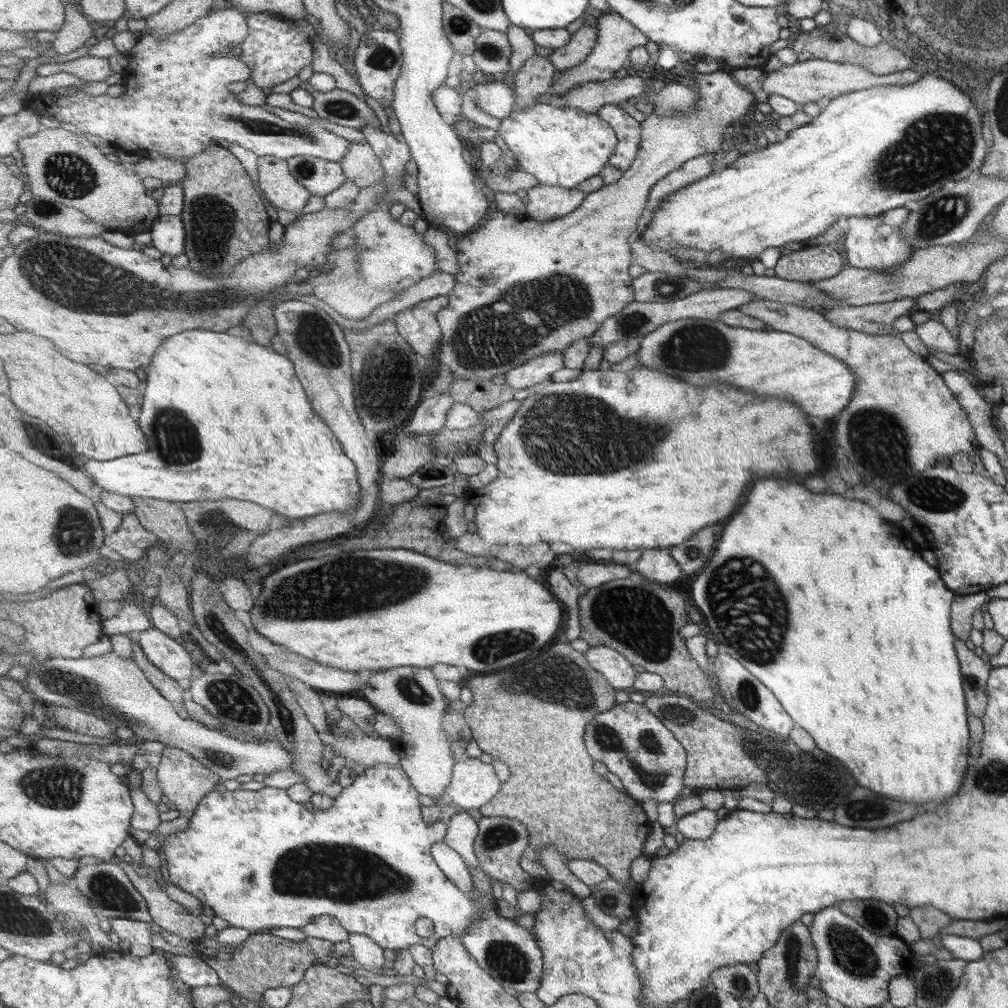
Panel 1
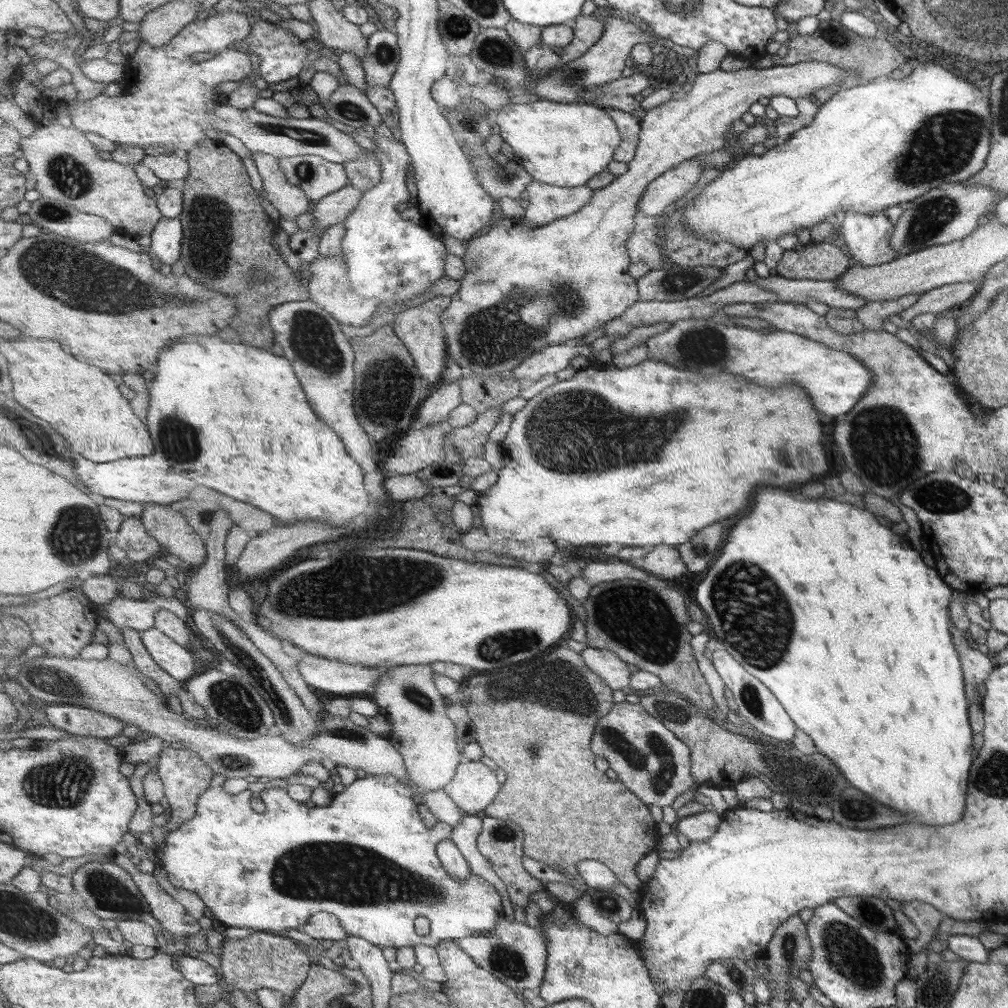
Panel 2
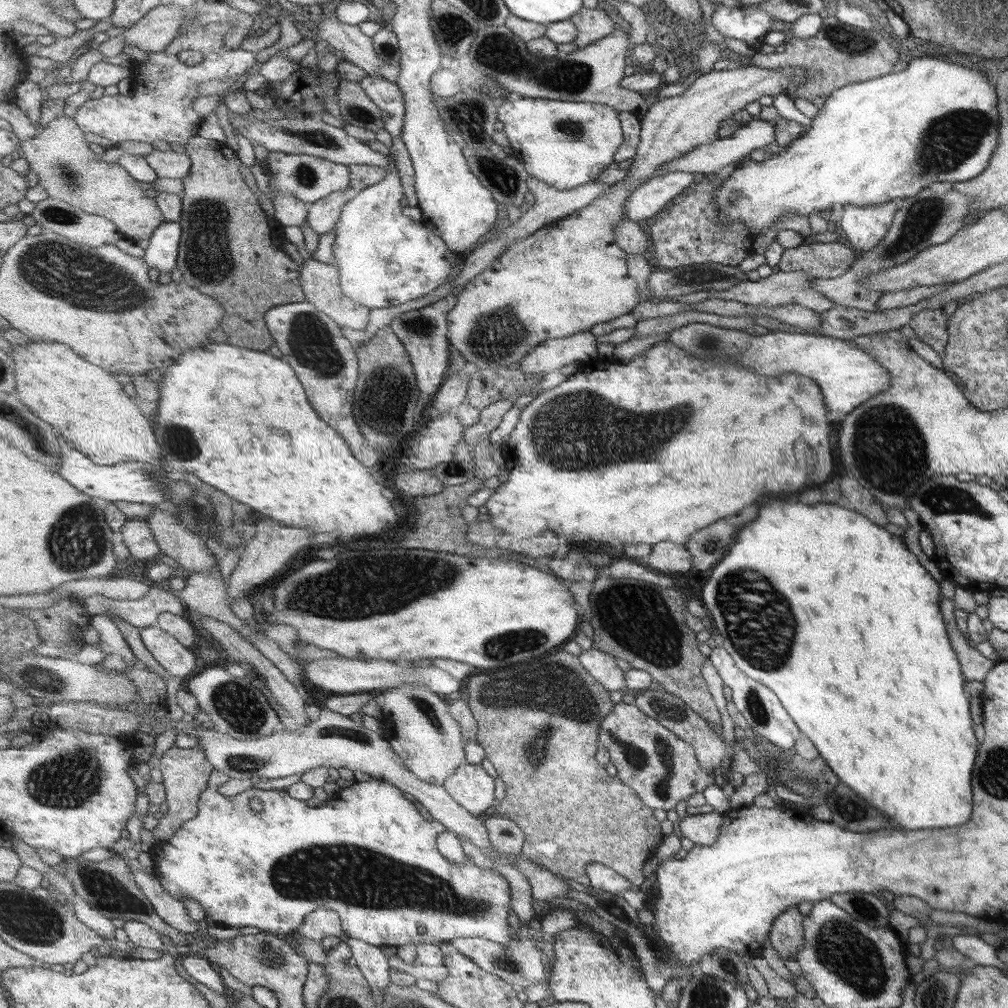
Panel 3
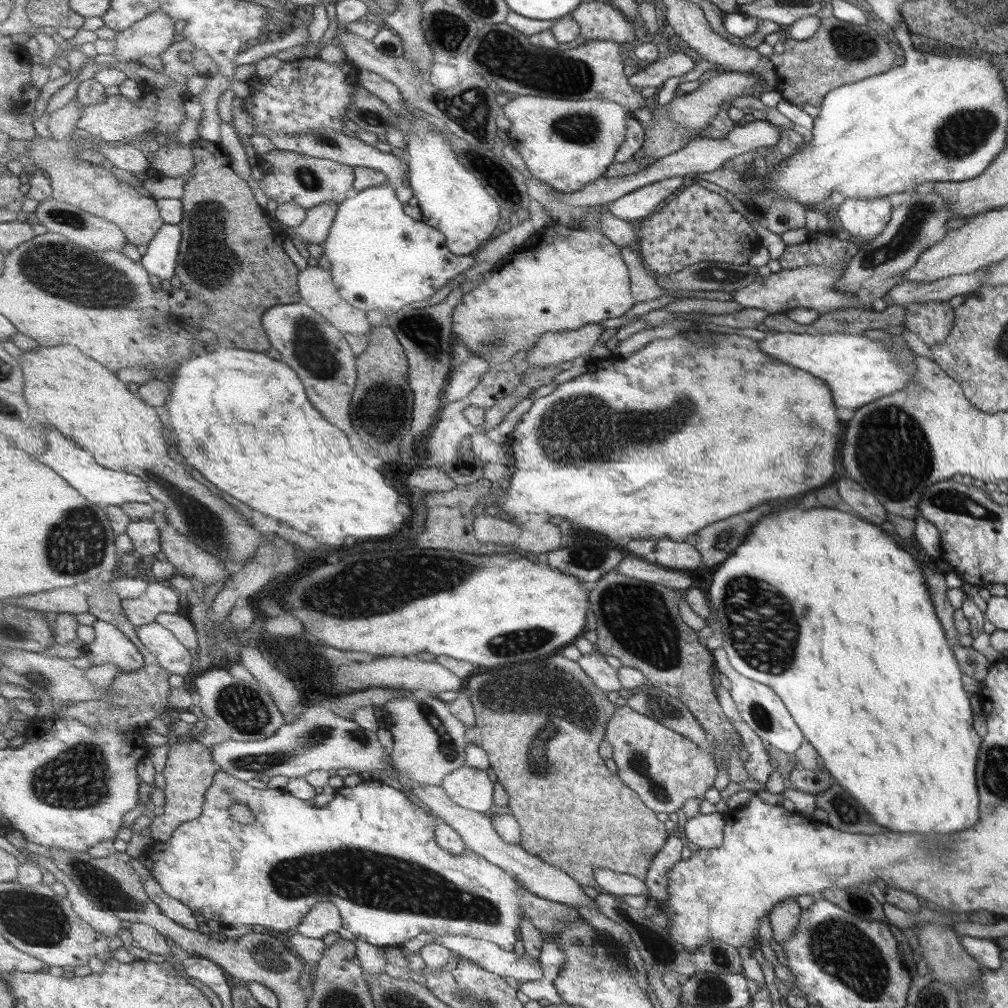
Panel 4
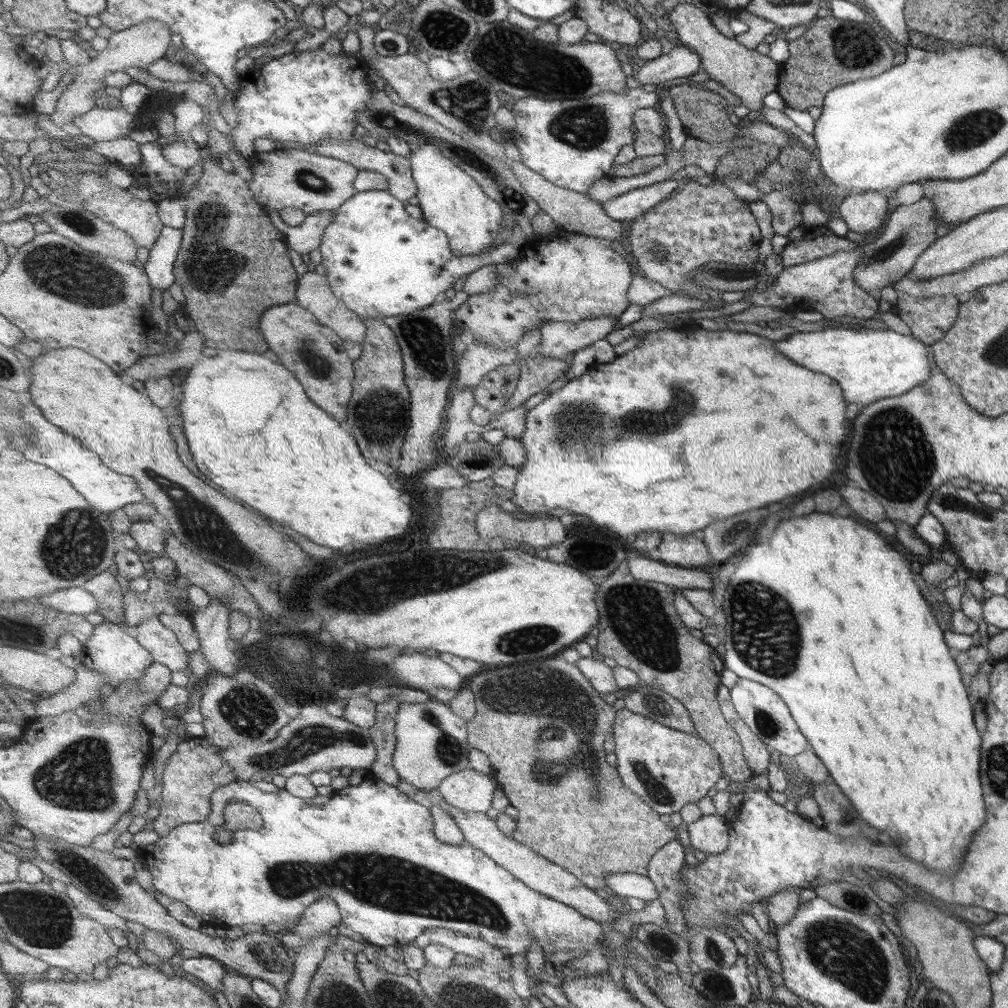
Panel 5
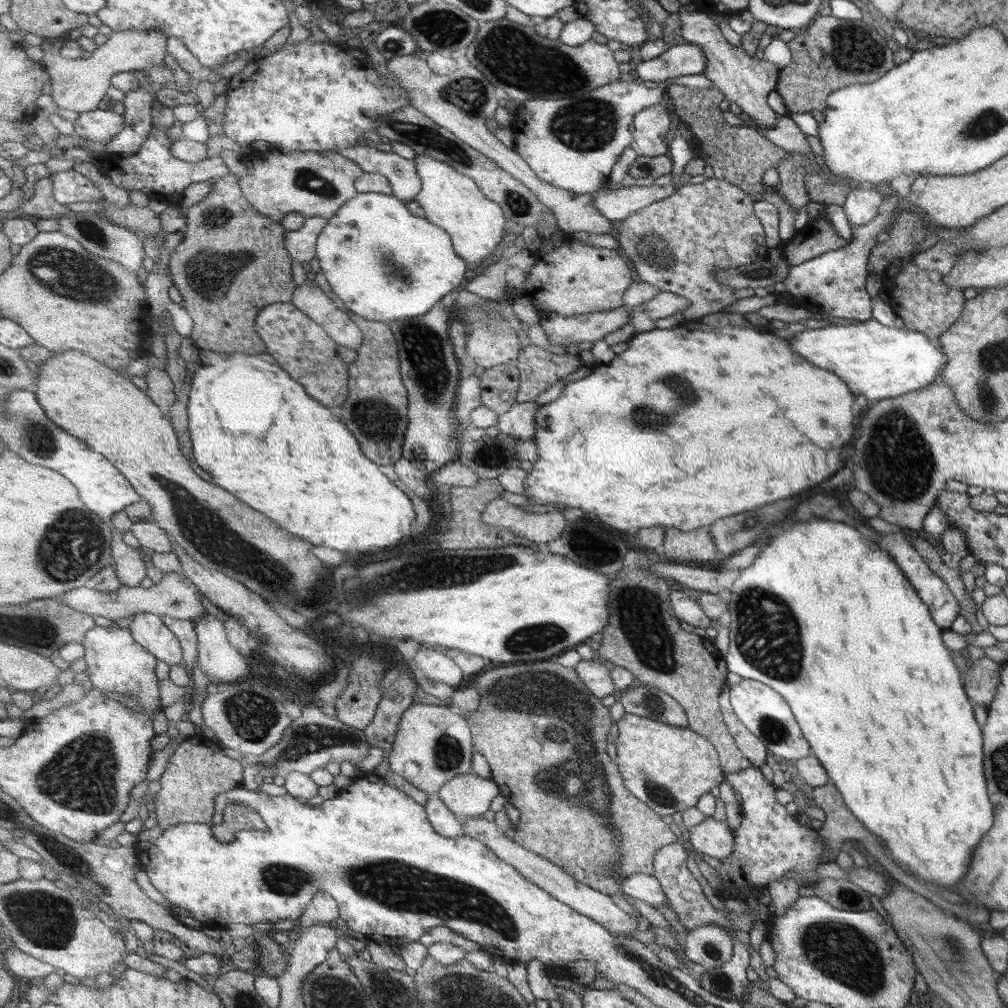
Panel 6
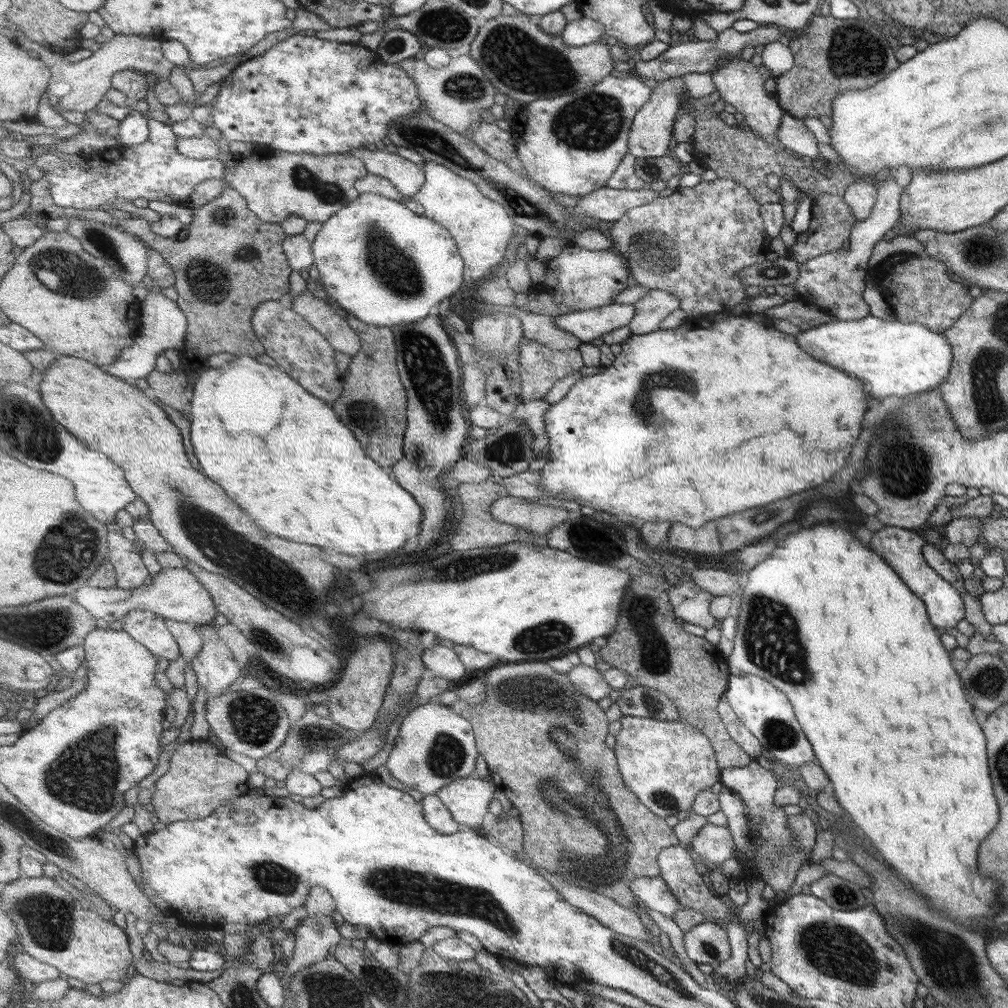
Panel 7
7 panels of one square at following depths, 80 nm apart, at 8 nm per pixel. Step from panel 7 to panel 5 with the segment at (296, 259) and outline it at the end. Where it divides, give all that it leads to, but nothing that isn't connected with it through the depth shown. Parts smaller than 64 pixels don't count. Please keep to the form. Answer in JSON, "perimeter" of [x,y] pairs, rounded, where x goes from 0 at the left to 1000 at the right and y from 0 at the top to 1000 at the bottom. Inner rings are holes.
{"perimeter":[[[274,206],[267,208],[271,222],[285,236],[285,242],[295,252],[307,252],[311,248],[317,247],[322,235],[322,229],[330,220],[331,209],[317,208],[304,213],[303,220],[297,224],[285,222]]]}

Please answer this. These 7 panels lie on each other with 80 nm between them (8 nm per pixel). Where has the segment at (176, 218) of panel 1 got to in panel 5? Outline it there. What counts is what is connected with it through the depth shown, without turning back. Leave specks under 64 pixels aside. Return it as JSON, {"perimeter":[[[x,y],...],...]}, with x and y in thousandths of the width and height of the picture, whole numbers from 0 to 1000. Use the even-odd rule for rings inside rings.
{"perimeter":[[[165,224],[161,234],[156,238],[154,246],[149,248],[149,255],[143,262],[146,273],[149,274],[151,285],[163,290],[170,282],[174,282],[174,261],[181,246],[183,229]]]}

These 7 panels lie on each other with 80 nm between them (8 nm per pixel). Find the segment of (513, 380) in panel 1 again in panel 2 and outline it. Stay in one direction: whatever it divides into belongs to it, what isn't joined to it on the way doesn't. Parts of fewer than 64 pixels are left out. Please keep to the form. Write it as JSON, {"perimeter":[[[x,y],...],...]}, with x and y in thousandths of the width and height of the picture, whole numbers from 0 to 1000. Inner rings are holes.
{"perimeter":[[[571,335],[559,341],[547,341],[545,345],[532,349],[509,368],[510,375],[515,380],[519,377],[535,379],[543,371],[551,372],[552,369],[566,364],[566,355],[570,355],[574,351],[584,355],[586,344],[576,340],[576,336]]]}

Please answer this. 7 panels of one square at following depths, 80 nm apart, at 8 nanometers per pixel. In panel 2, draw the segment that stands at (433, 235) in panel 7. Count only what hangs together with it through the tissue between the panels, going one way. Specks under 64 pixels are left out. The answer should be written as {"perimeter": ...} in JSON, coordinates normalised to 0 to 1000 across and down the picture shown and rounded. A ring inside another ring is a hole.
{"perimeter":[[[372,133],[370,150],[379,163],[378,181],[368,188],[361,190],[354,206],[340,220],[342,223],[342,237],[340,237],[340,256],[344,258],[346,274],[349,285],[360,296],[374,298],[374,302],[381,300],[399,299],[408,294],[423,290],[426,285],[439,275],[441,272],[441,246],[437,236],[430,236],[430,231],[422,227],[418,221],[408,221],[400,218],[395,209],[395,204],[401,202],[409,204],[408,190],[404,187],[404,167],[409,163],[409,155],[399,138],[393,139],[390,136],[375,135]]]}

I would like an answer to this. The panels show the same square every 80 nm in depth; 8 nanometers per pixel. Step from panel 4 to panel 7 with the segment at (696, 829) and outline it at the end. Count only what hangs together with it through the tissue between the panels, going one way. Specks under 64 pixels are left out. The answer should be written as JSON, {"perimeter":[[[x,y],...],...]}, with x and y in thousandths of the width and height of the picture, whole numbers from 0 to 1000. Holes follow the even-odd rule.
{"perimeter":[[[701,816],[688,832],[685,843],[690,851],[701,858],[729,852],[730,843],[721,819]]]}

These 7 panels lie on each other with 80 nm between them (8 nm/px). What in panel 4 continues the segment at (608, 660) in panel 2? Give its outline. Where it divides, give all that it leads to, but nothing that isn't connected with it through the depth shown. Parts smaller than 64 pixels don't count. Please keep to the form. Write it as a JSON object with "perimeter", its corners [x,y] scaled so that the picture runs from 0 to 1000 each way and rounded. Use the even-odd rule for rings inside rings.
{"perimeter":[[[588,647],[578,650],[573,658],[577,660],[578,665],[590,676],[594,683],[602,687],[614,687],[617,680],[614,673],[614,665],[608,663],[598,648]]]}

